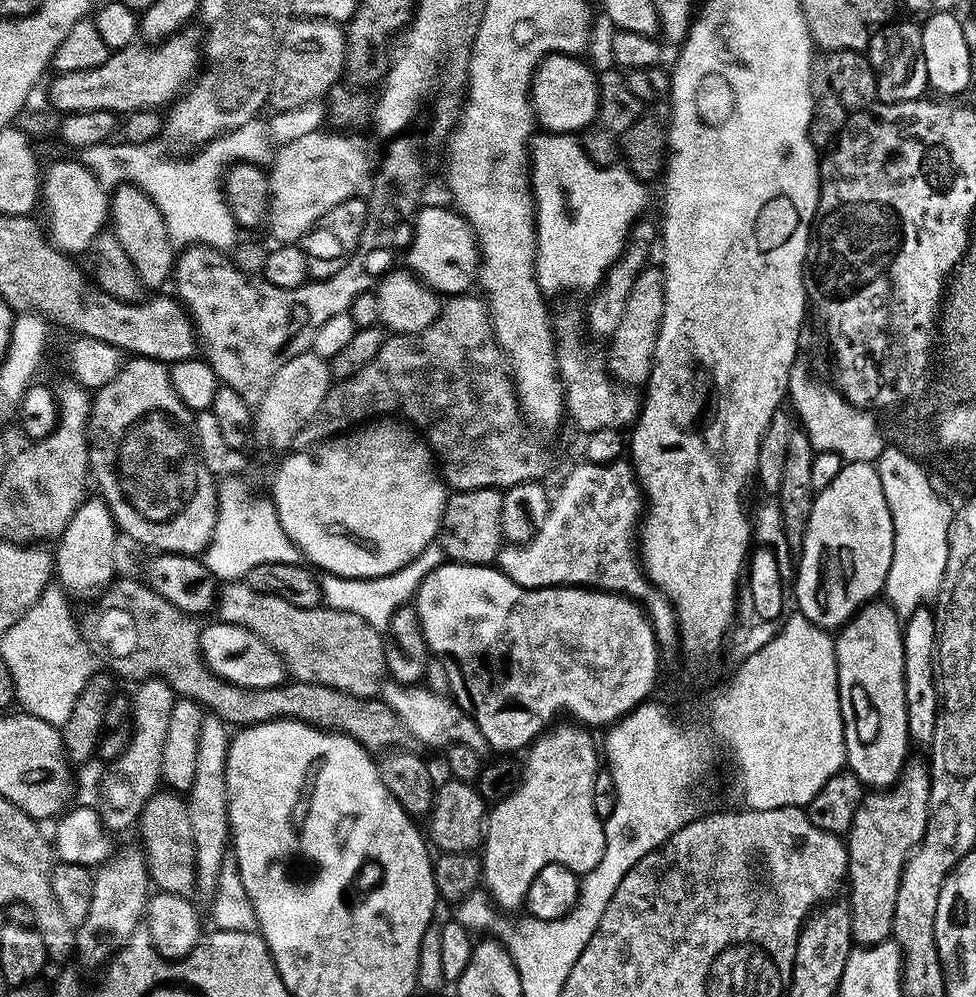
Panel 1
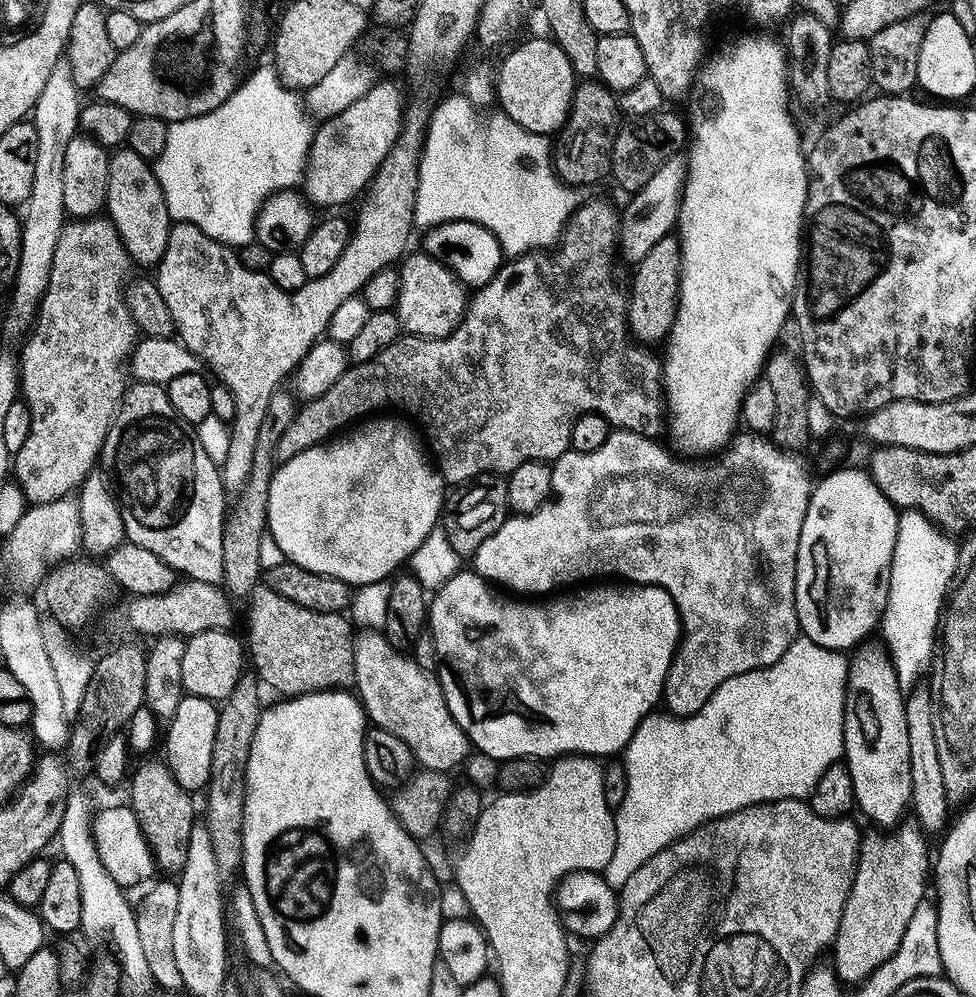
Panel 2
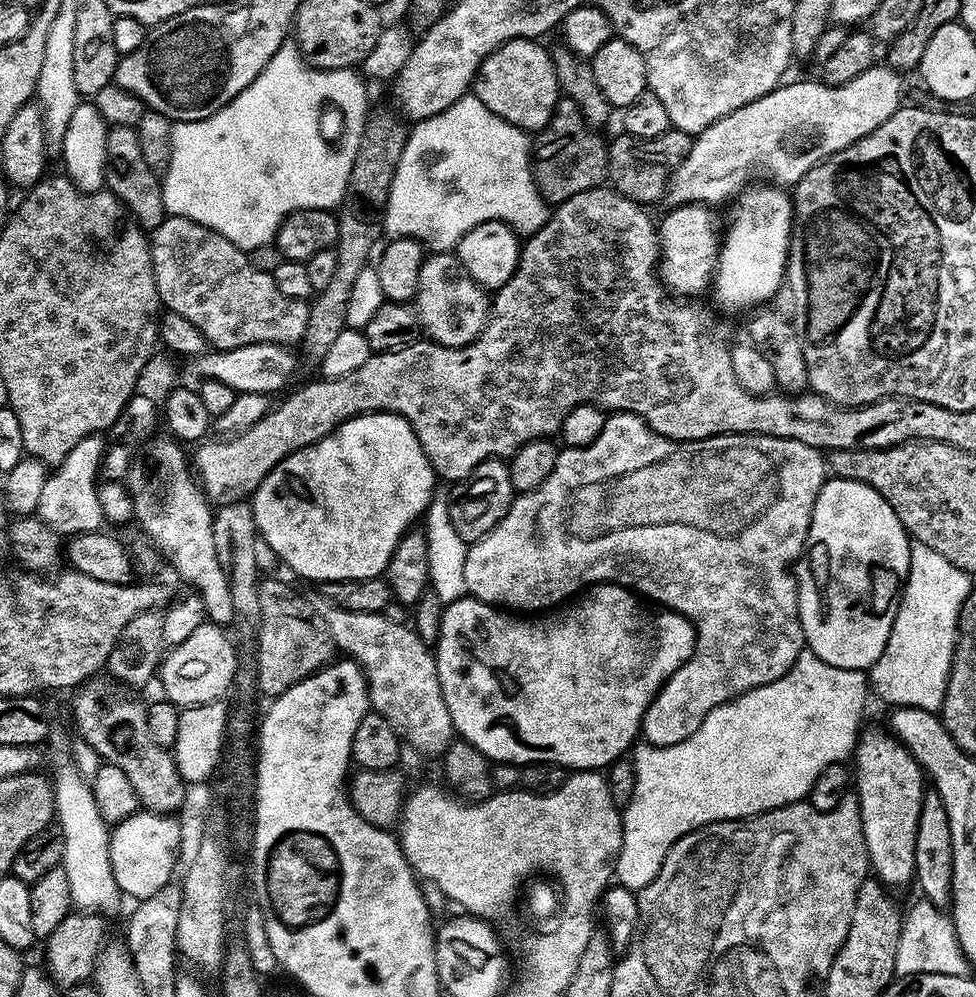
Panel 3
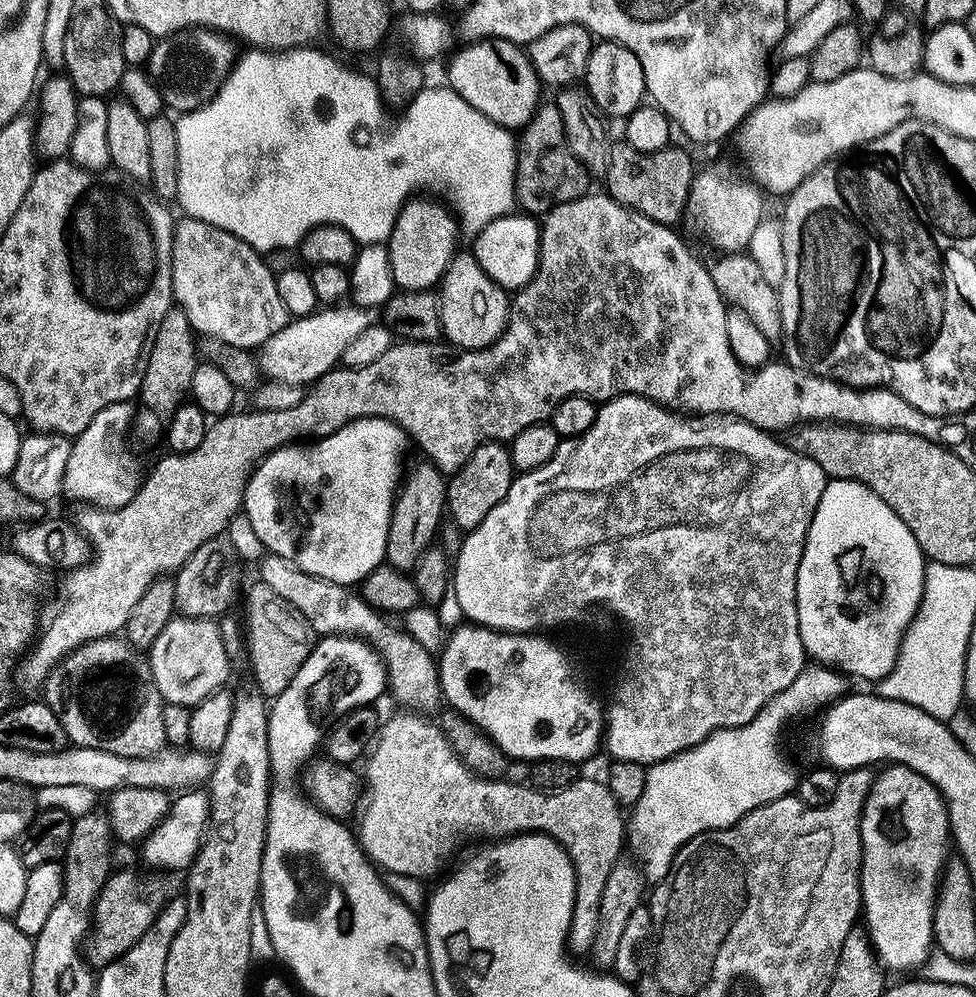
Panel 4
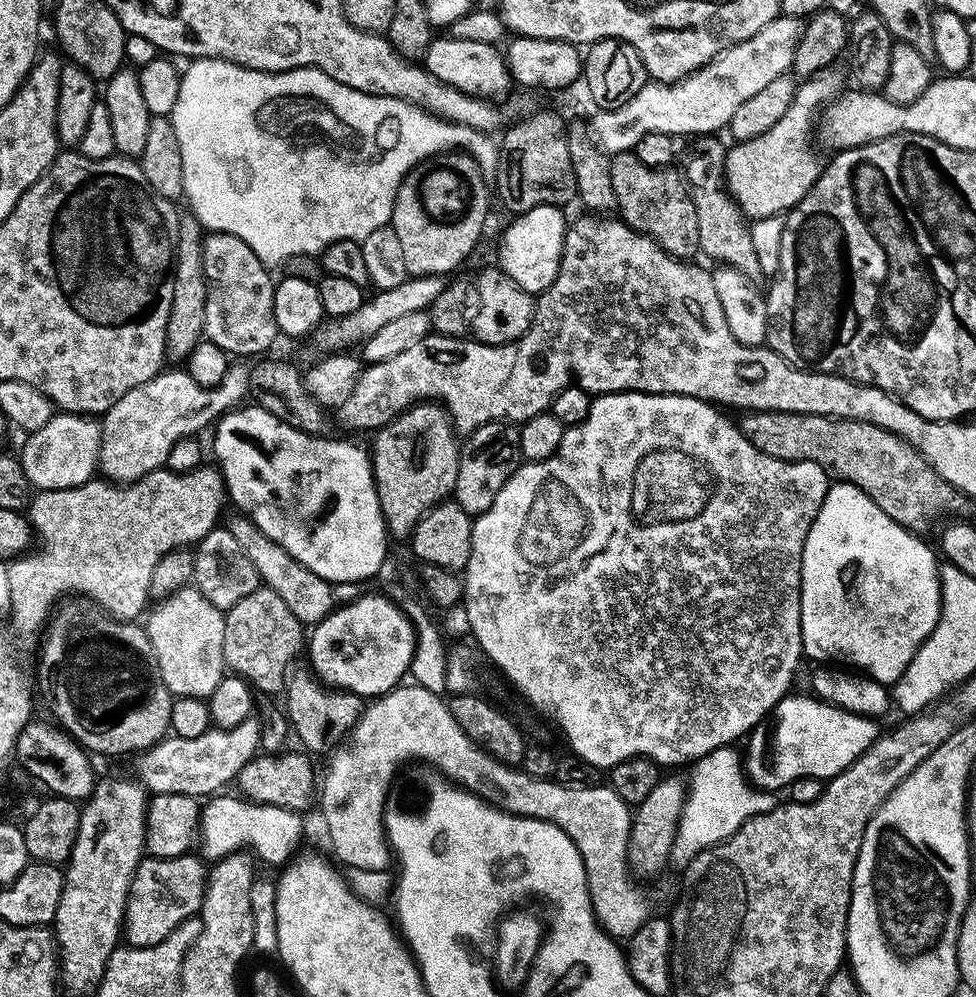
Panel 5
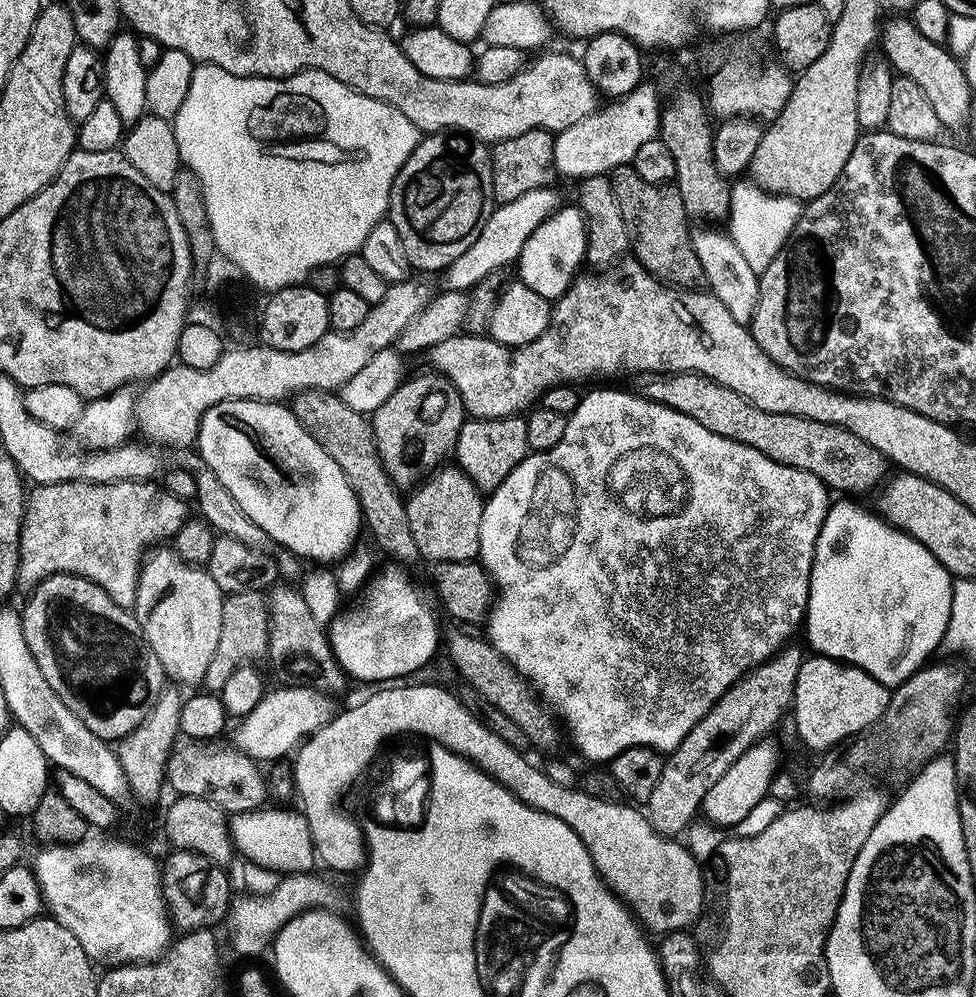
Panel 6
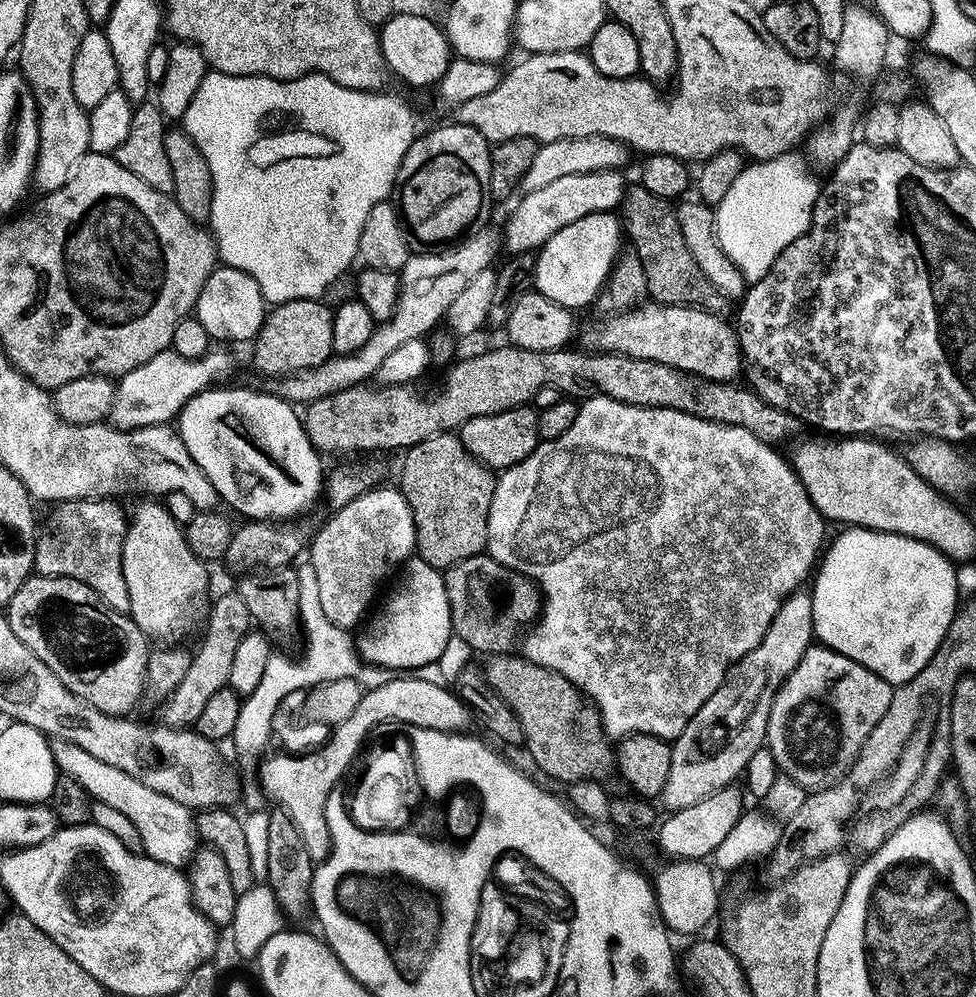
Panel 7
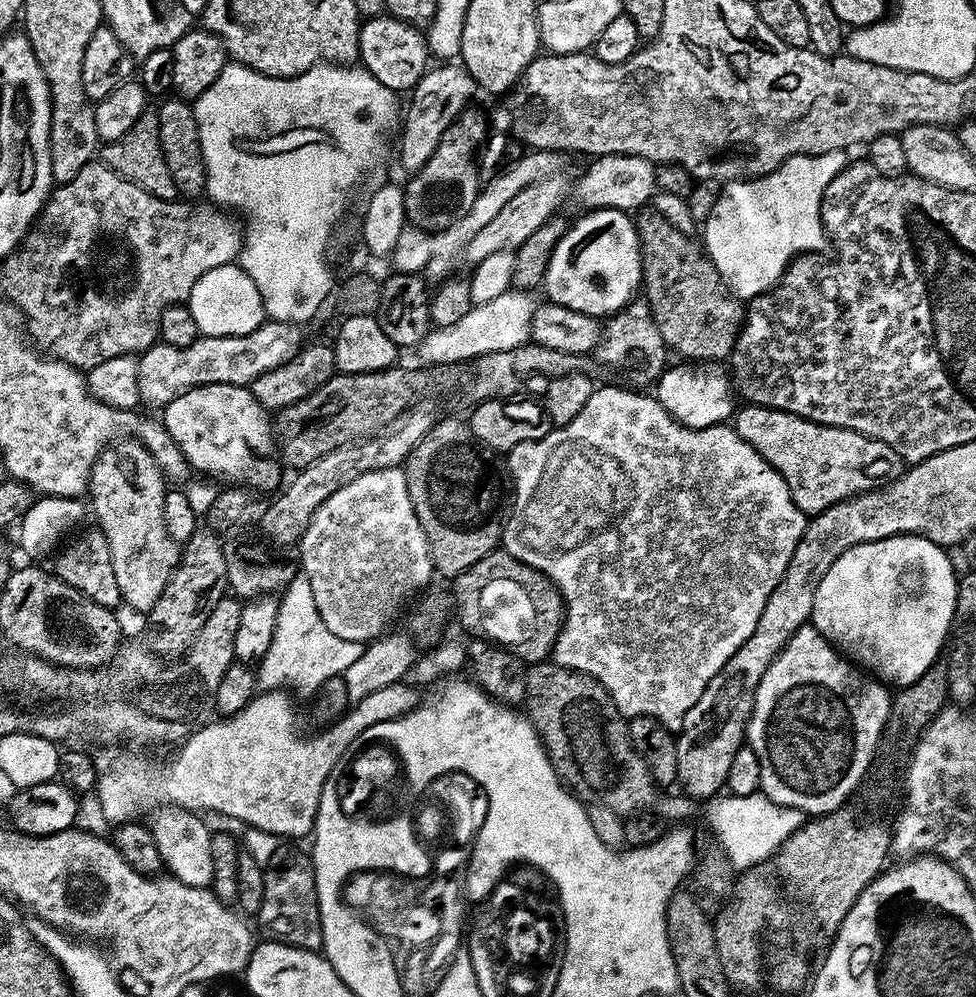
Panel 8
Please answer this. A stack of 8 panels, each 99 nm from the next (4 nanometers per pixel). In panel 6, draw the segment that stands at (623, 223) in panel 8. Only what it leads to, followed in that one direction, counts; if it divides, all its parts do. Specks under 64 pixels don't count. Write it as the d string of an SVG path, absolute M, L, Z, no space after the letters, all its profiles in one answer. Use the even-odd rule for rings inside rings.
M561 206L554 215L541 222L538 230L530 234L530 238L526 238L526 244L520 251L518 278L523 284L530 286L534 294L542 294L548 301L555 302L576 279L581 271L580 263L585 263L587 251L588 226L584 223L579 207Z

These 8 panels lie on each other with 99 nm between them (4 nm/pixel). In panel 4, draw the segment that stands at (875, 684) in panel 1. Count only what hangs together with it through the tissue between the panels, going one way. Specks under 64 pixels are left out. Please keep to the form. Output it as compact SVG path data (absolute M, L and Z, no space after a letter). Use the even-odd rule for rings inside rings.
M894 763L879 771L872 781L860 823L862 924L881 965L904 972L919 964L921 967L934 948L931 924L942 873L950 856L948 807L937 788L922 774ZM916 900L924 911L924 920L918 913L908 912Z

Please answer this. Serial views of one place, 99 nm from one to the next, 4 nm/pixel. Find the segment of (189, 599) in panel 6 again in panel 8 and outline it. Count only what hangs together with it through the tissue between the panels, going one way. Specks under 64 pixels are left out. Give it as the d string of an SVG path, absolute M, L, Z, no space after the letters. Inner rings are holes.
M135 439L121 440L101 452L92 467L92 477L88 483L87 495L92 496L90 512L96 515L95 523L103 532L106 542L110 546L110 562L114 570L116 590L120 593L121 601L129 604L134 611L147 614L158 602L162 590L180 563L181 545L173 540L172 535L164 525L164 497L166 495L166 477L160 471L158 462L144 449L143 444Z

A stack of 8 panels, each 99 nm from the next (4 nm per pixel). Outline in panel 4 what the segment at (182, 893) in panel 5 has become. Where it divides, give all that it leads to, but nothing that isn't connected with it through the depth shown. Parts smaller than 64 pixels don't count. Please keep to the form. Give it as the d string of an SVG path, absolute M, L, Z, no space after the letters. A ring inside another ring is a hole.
M124 868L121 872L116 870L104 883L96 899L96 906L92 909L90 939L86 944L86 959L93 969L103 969L105 965L126 954L150 930L151 924L169 901L169 877L164 874L153 874L148 870L143 871L135 872L132 868Z

